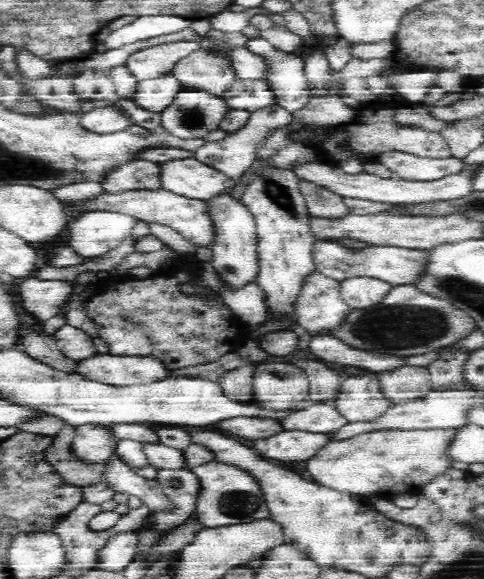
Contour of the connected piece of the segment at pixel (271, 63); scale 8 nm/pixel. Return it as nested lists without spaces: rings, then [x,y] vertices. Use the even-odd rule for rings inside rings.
[[[263,38],[249,39],[243,47],[265,60],[267,70],[263,81],[271,91],[273,102],[293,113],[307,106],[311,93],[306,84],[303,59],[279,51]]]

